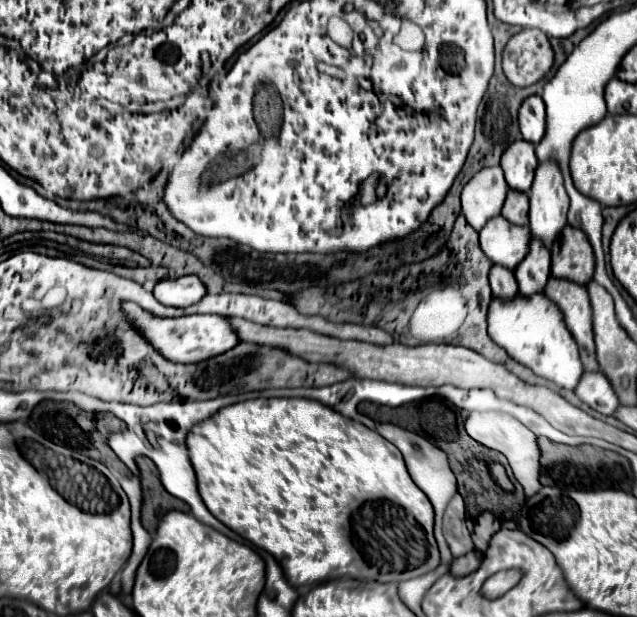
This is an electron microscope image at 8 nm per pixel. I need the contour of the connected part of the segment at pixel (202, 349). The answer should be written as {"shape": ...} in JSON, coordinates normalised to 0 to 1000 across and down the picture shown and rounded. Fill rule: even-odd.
{"shape":[[[193,489],[190,493],[196,519],[221,538],[224,551],[234,554],[259,583],[275,590],[309,590],[325,580],[344,577],[366,561],[372,561],[372,541],[366,541],[366,532],[359,532],[359,522],[350,512],[338,509],[303,509],[303,512],[284,512],[284,515],[246,515],[237,506],[221,502],[212,489]]]}

